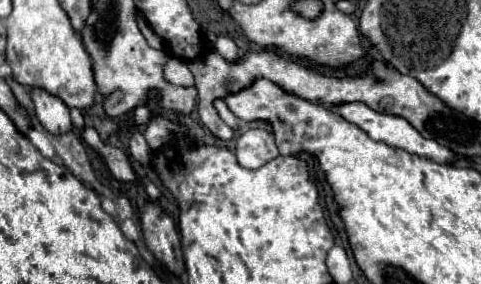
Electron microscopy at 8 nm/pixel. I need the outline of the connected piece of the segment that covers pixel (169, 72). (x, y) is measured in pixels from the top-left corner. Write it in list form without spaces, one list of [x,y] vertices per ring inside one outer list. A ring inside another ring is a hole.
[[[170,59],[164,67],[164,79],[183,87],[194,86],[194,76],[190,73],[190,69],[180,61],[180,59]]]

